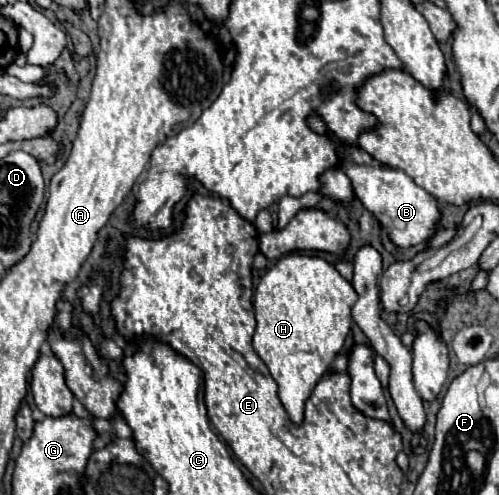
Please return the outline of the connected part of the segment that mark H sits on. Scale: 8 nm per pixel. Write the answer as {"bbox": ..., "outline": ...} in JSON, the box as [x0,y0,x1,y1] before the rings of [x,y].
{"bbox":[253,255,357,425],"outline":[[[285,255],[259,281],[253,297],[257,319],[253,349],[279,385],[279,399],[293,425],[303,423],[305,401],[333,359],[343,351],[345,337],[353,325],[351,309],[355,301],[357,293],[351,283],[321,257]]]}

